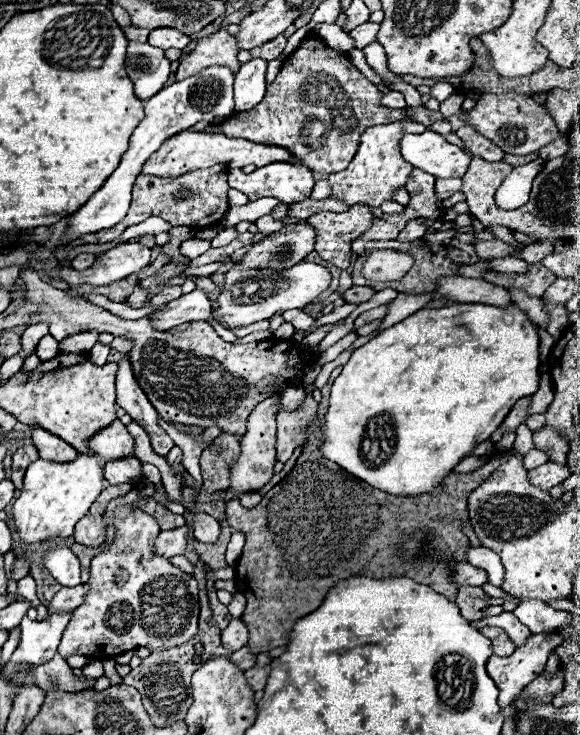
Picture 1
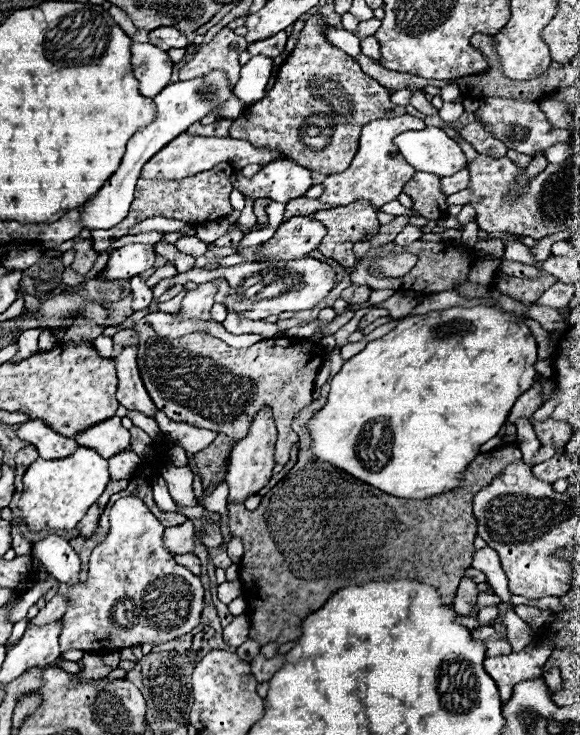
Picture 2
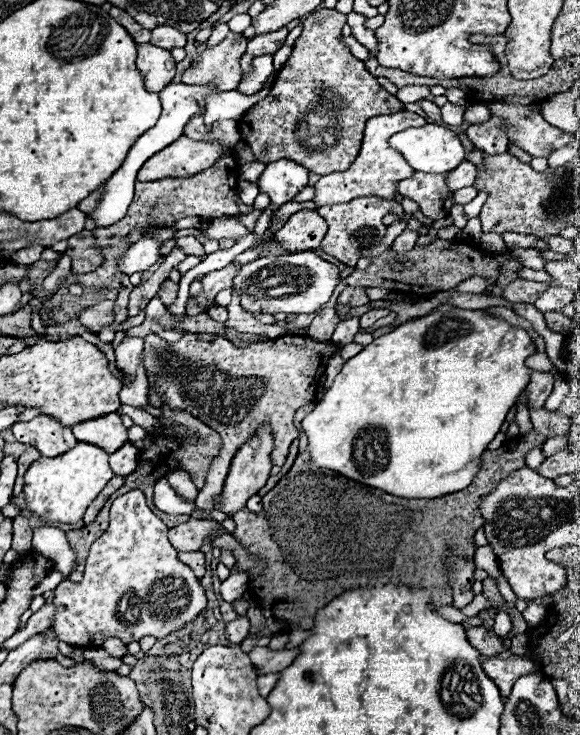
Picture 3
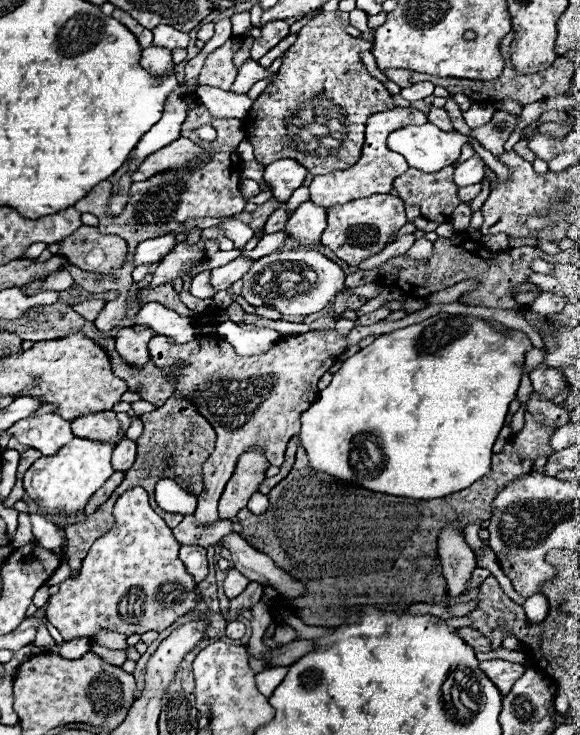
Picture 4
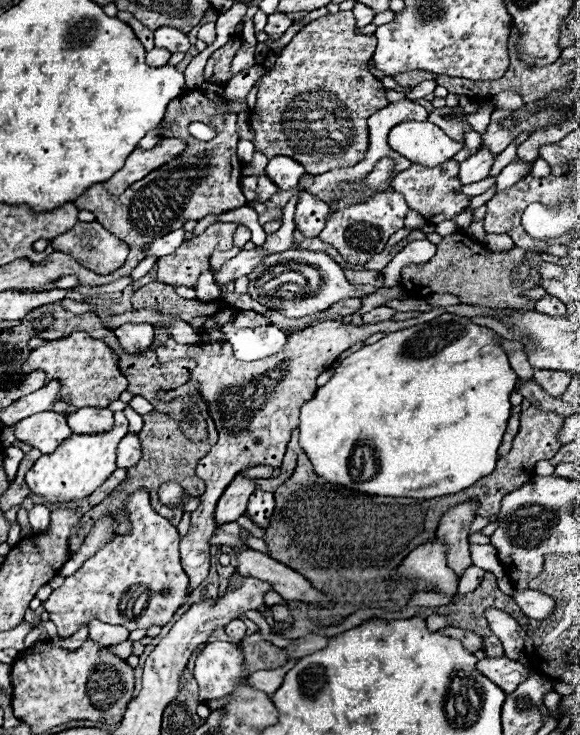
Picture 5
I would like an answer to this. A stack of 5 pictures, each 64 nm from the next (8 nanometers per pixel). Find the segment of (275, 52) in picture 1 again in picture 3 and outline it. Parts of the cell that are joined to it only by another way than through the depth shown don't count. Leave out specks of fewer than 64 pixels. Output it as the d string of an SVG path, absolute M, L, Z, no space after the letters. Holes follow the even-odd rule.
M282 26L276 32L264 32L252 40L248 40L248 54L250 56L262 56L262 54L274 54L282 48L282 42L288 34L288 28Z

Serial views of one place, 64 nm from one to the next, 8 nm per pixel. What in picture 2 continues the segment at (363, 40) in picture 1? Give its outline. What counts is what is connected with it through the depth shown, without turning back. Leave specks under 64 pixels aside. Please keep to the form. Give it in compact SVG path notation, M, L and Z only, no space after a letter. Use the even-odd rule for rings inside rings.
M370 18L370 20L364 20L360 26L358 26L358 36L374 36L376 34L376 28L380 28L382 20L378 18Z

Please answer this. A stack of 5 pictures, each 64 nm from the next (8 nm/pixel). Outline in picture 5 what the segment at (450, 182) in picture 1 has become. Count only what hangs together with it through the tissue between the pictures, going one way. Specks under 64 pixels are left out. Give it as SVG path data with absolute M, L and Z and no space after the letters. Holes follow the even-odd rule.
M480 148L476 154L472 154L468 160L464 160L460 164L460 180L462 184L472 184L472 182L478 182L478 180L484 180L492 166L496 162L496 154L490 152L488 148Z

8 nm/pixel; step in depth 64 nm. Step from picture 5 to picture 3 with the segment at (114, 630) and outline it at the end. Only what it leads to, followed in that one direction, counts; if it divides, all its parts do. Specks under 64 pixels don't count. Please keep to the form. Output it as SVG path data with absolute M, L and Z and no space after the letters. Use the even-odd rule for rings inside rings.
M106 638L102 642L102 648L110 654L110 656L124 656L126 654L126 644L120 638Z

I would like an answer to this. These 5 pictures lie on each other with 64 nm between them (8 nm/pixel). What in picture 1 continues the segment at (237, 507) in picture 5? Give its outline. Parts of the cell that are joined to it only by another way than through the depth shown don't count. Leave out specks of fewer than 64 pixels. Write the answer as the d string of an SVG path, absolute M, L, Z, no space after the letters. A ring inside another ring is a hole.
M268 398L264 402L260 402L250 418L248 418L248 432L240 438L240 456L232 466L232 474L230 474L230 490L240 492L240 494L248 494L248 492L256 492L260 490L264 484L270 482L272 478L272 470L276 464L276 412L278 412L278 404L274 398Z

